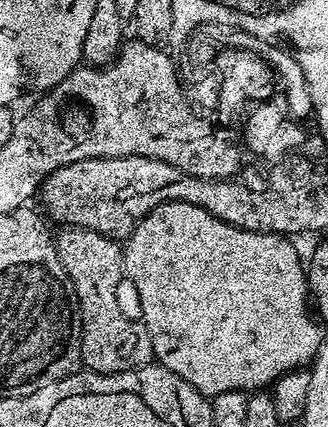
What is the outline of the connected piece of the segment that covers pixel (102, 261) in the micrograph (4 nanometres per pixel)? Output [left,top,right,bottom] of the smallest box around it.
[57,227,155,373]

